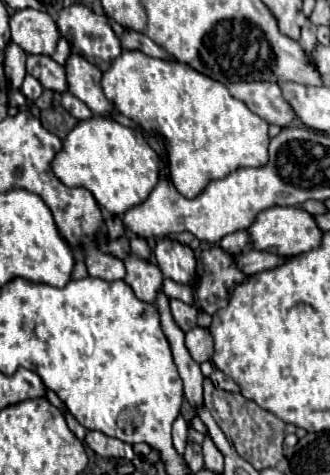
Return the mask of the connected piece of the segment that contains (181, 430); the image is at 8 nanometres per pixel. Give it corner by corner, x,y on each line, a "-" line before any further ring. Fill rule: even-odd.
179,414
172,425
172,440
175,449
181,456
184,456
184,452
188,443
188,431
189,427
182,414

